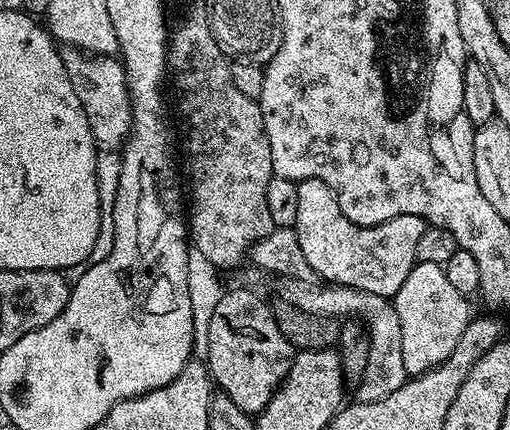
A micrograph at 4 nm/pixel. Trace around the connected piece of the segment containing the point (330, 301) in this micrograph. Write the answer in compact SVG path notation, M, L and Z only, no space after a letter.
M313 287L311 290L304 290L300 297L295 297L294 302L307 312L336 310L332 308L356 308L355 315L368 330L370 362L366 362L366 374L360 385L354 390L355 399L359 403L369 404L390 398L390 394L394 394L394 390L398 390L410 378L406 365L402 363L402 326L398 323L398 310L395 303L387 296L370 294L357 288L320 287L324 288Z

